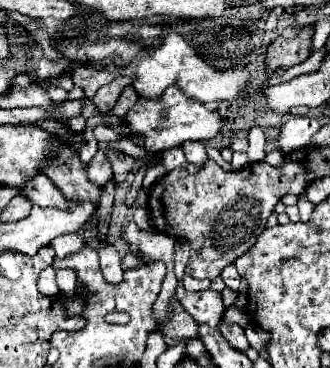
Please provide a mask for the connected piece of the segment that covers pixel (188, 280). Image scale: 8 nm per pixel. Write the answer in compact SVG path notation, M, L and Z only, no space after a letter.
M186 274L182 284L184 284L184 288L186 288L188 292L198 292L198 290L208 290L210 280L196 280L196 278L192 278L190 274Z

